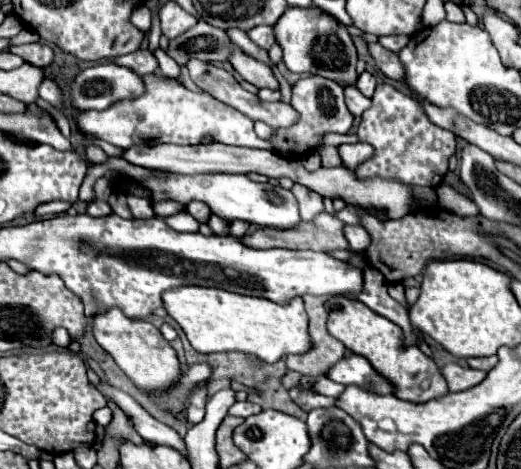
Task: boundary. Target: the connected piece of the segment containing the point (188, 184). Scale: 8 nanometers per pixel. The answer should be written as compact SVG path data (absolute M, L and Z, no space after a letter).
M170 175L170 177L150 177L142 181L154 193L154 201L174 199L182 205L188 205L192 199L204 201L214 215L224 217L228 221L242 219L262 227L276 229L292 229L300 223L300 213L296 205L296 197L292 197L290 189L272 183L254 183L246 175Z

